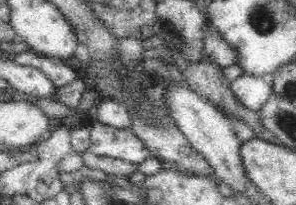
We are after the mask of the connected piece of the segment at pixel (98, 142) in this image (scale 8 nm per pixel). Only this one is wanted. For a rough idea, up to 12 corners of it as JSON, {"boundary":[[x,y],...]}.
{"boundary":[[99,119],[89,128],[94,154],[138,164],[151,156],[129,128]]}

